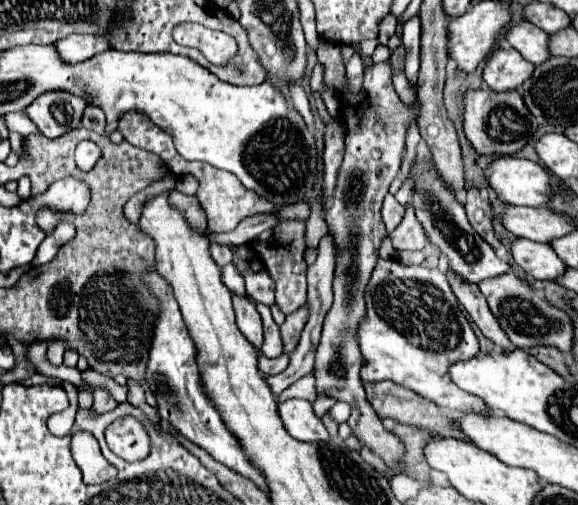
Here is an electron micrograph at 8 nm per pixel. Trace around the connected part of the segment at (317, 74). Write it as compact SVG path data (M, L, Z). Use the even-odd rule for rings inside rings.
M317 63L313 68L311 78L310 78L310 87L313 93L321 92L322 89L326 89L326 86L323 82L324 67L320 63Z

